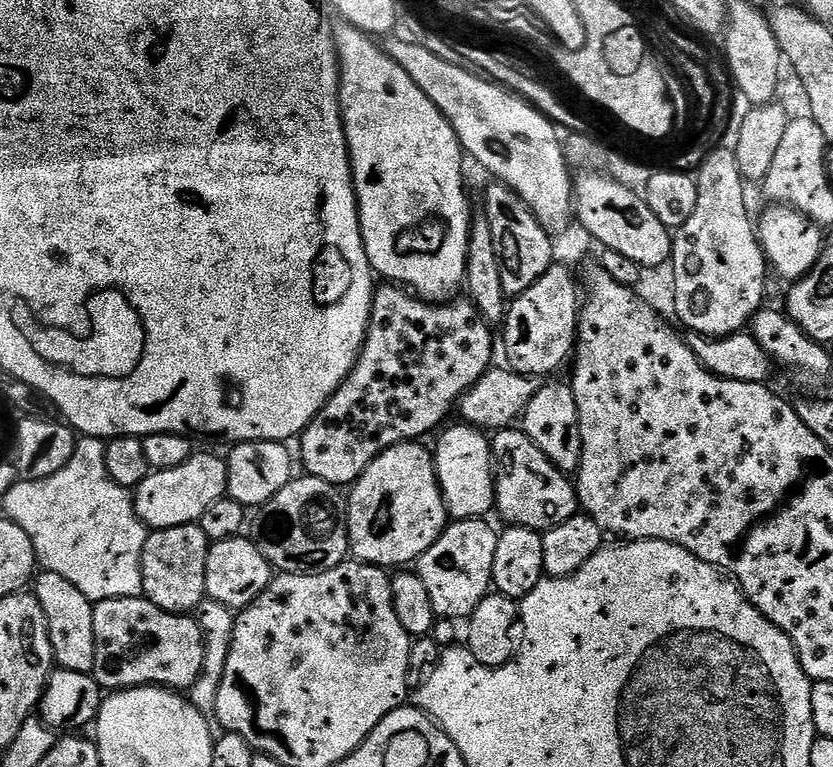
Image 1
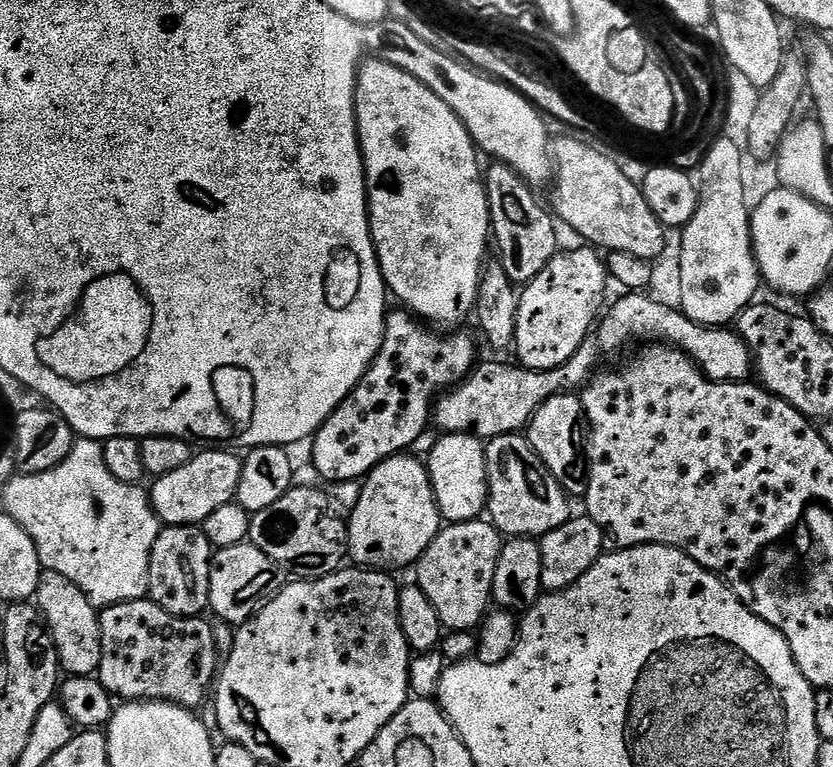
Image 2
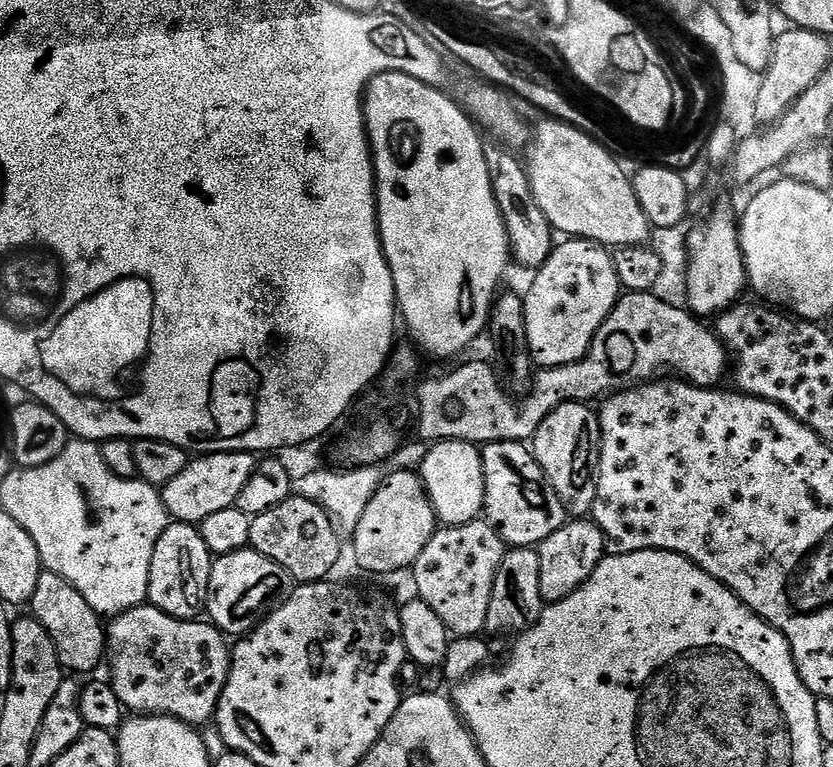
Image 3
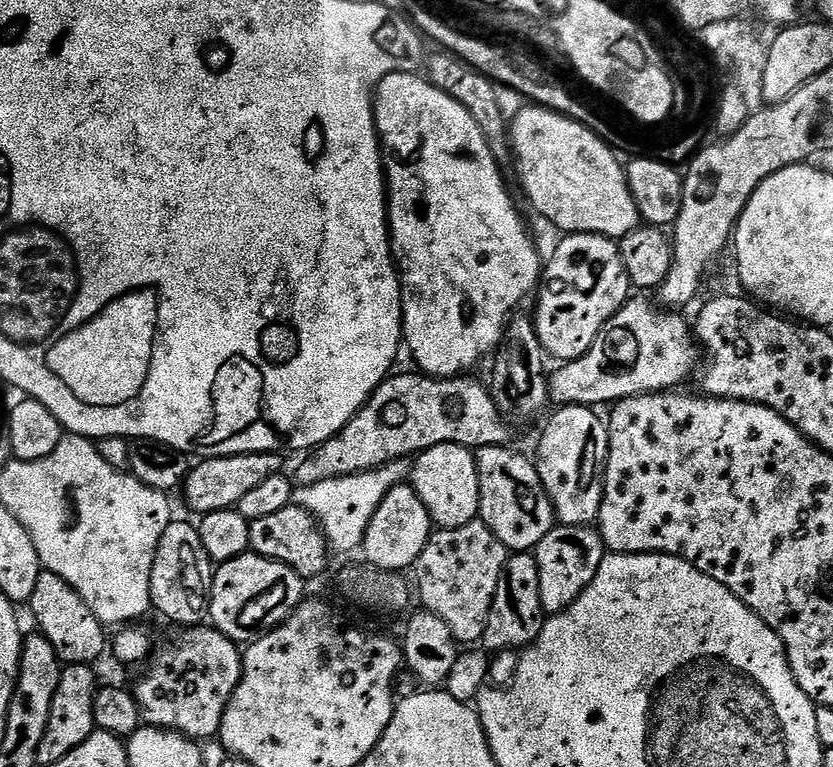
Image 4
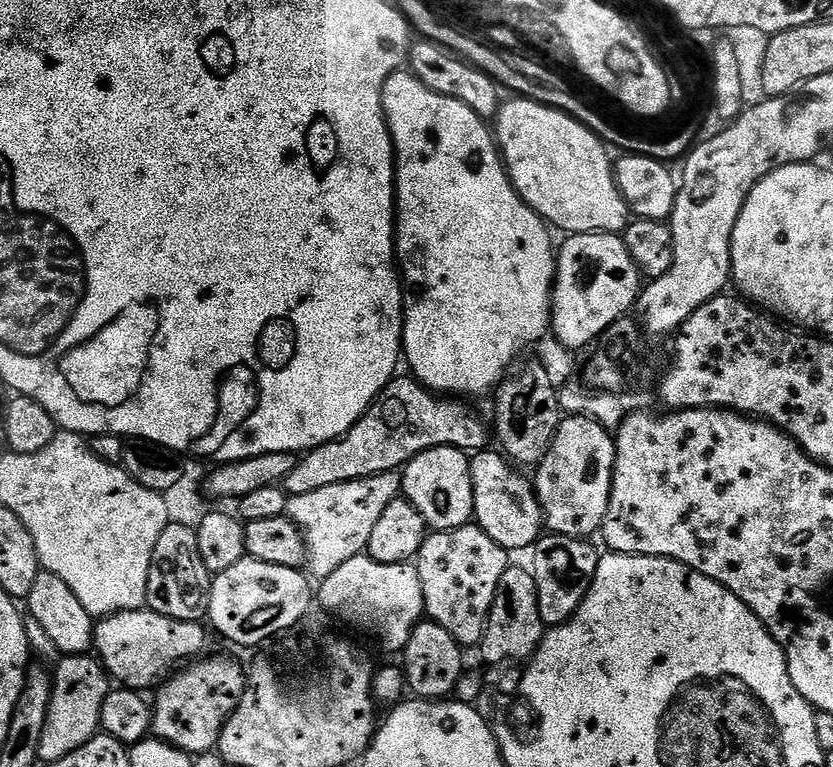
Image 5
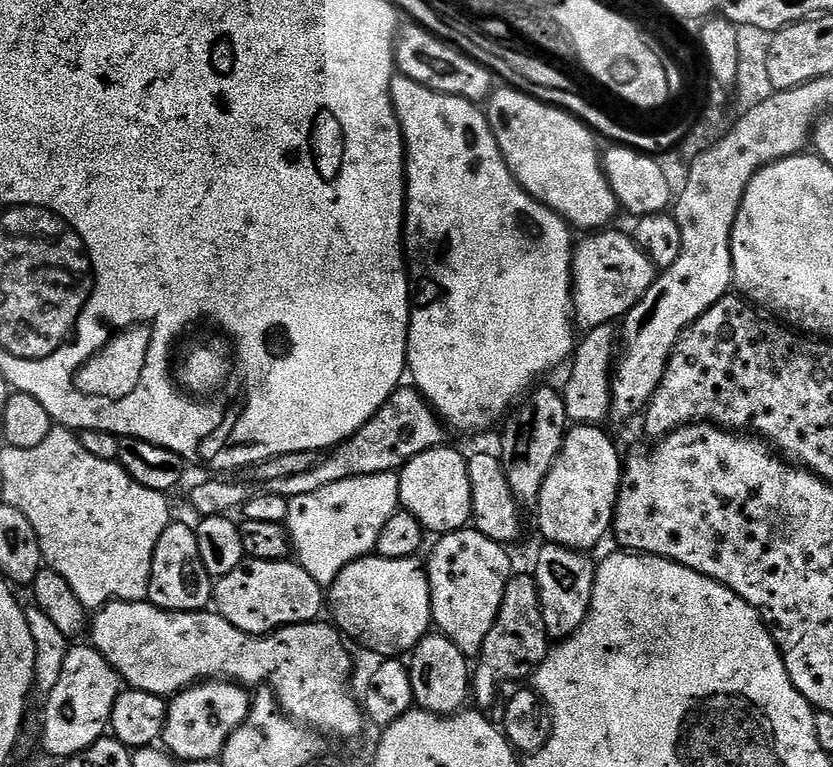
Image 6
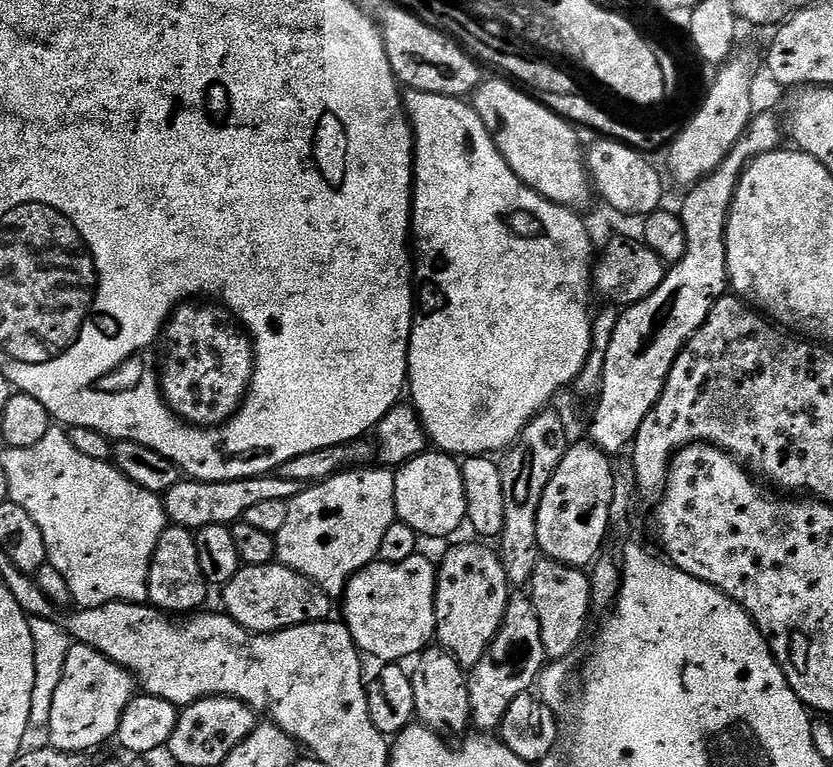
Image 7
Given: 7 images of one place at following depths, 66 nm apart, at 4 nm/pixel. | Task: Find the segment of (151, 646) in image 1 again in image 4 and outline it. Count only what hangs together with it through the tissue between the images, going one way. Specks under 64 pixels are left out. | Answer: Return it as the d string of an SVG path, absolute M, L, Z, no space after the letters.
M188 626L173 644L157 647L147 661L148 673L134 687L136 702L145 725L166 728L188 739L203 742L213 739L222 726L222 718L230 698L240 681L242 652L235 640L226 638L215 626Z

